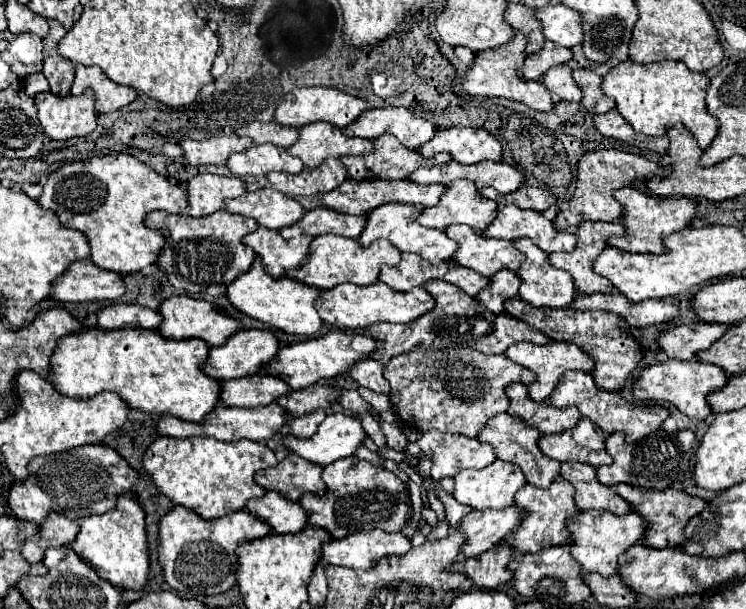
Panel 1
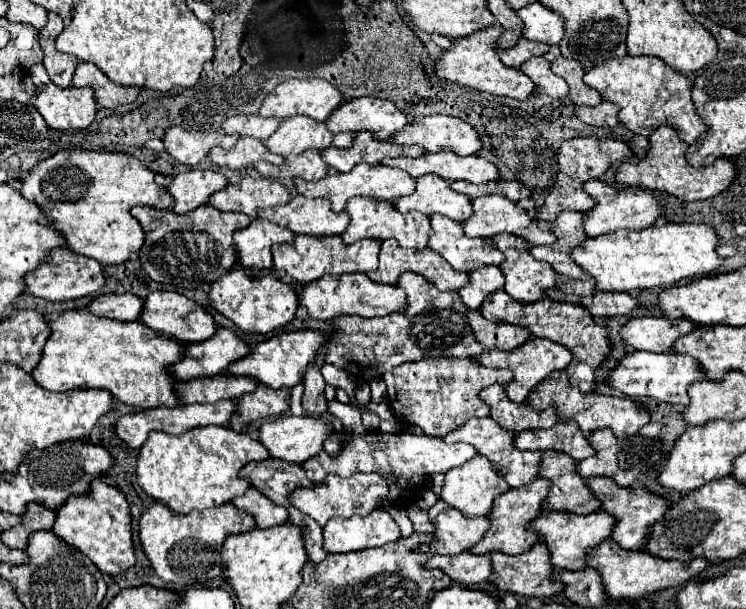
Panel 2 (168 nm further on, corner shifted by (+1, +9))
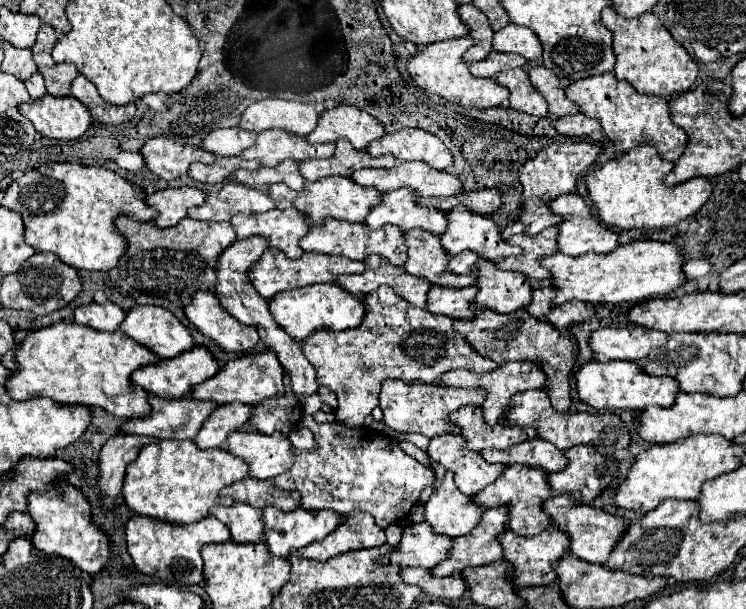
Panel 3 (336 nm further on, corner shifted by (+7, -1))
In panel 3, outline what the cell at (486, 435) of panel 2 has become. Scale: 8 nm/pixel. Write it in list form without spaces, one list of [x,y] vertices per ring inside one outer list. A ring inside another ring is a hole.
[[[441,434],[433,436],[427,448],[427,454],[433,462],[441,464],[445,470],[453,472],[455,486],[465,494],[473,496],[483,490],[499,472],[503,472],[503,464],[487,464],[479,452],[469,452],[461,448],[463,440],[457,434]]]

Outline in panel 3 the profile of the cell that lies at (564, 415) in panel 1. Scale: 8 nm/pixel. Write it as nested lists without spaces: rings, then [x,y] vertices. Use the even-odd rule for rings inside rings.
[[[465,406],[457,412],[451,412],[451,424],[459,424],[459,436],[463,436],[467,450],[507,450],[519,442],[531,440],[537,436],[535,428],[515,428],[515,426],[487,426],[483,420],[483,410],[477,406]]]

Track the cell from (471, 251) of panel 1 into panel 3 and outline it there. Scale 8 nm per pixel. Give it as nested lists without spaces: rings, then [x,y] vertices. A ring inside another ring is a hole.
[[[413,228],[403,232],[403,238],[407,244],[407,262],[403,264],[405,272],[421,276],[441,288],[465,288],[475,284],[473,276],[453,276],[447,272],[449,256],[441,248],[439,236]]]

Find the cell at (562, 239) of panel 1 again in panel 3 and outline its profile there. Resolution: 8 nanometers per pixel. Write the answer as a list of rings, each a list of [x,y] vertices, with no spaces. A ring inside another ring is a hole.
[[[455,206],[447,212],[447,230],[439,236],[439,240],[447,256],[471,250],[487,260],[499,260],[521,252],[521,248],[509,246],[499,236],[499,226],[491,218],[471,214],[465,206]]]

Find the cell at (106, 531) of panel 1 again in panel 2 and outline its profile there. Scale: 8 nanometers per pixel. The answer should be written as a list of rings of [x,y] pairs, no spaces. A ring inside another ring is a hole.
[[[101,478],[95,480],[91,484],[91,492],[87,496],[79,496],[79,498],[69,498],[65,502],[65,506],[61,506],[61,510],[57,510],[57,520],[53,526],[53,532],[63,538],[67,544],[75,546],[77,550],[81,550],[85,556],[89,556],[93,560],[93,564],[109,576],[117,576],[125,570],[129,570],[135,564],[135,550],[133,550],[133,540],[131,540],[131,512],[129,512],[129,504],[125,500],[125,496],[121,494],[119,488],[109,486],[107,482],[103,482]]]

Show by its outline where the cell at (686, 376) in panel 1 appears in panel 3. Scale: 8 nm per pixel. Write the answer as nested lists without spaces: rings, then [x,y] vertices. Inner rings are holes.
[[[591,360],[583,364],[575,372],[575,386],[577,386],[577,398],[579,402],[597,408],[597,410],[643,410],[645,406],[671,406],[675,402],[675,396],[679,392],[679,386],[675,380],[667,376],[647,376],[641,372],[641,368],[635,362],[623,362],[623,360]]]

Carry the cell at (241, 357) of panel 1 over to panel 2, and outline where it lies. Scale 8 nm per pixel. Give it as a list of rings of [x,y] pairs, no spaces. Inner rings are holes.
[[[219,328],[213,334],[213,338],[189,344],[185,348],[183,360],[171,366],[169,372],[173,372],[173,376],[177,376],[177,380],[181,382],[215,376],[225,372],[229,364],[233,364],[249,352],[249,344],[245,344],[233,330]]]

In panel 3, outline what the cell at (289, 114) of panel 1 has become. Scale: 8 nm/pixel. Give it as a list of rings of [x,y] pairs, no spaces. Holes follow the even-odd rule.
[[[267,98],[251,104],[243,112],[239,120],[239,128],[251,130],[251,132],[279,128],[291,134],[307,136],[311,128],[317,126],[317,120],[319,120],[319,112],[315,104]]]

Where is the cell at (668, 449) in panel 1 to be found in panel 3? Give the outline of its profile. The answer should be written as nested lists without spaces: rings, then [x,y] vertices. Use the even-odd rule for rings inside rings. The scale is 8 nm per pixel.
[[[575,446],[565,452],[567,468],[547,476],[555,494],[581,492],[579,504],[589,504],[613,480],[619,480],[619,462],[601,456],[593,446]]]

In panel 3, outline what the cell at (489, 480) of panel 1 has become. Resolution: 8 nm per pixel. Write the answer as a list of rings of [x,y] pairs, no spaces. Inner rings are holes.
[[[445,472],[443,482],[435,488],[425,504],[425,522],[435,534],[445,534],[451,538],[465,536],[479,524],[479,516],[485,508],[475,506],[471,498],[463,496],[453,482],[453,474]]]

